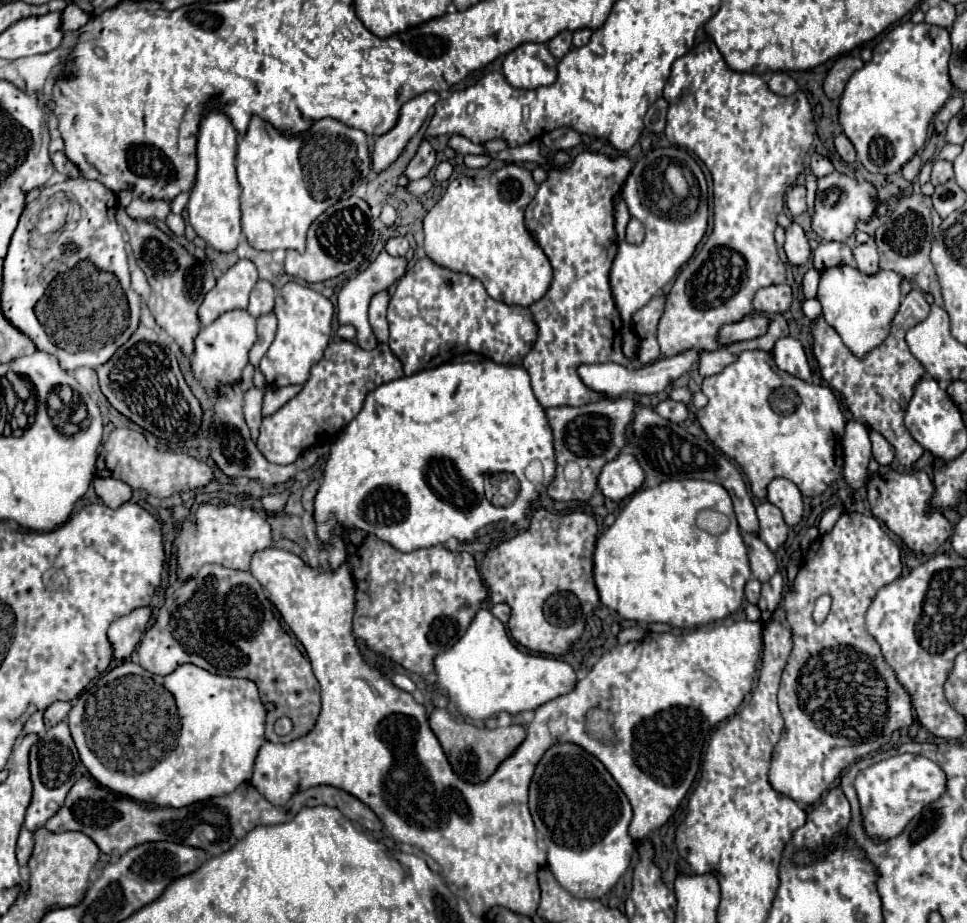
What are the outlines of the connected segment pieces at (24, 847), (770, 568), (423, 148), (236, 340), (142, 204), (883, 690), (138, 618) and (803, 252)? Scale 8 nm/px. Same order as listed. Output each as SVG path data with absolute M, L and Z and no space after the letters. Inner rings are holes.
M22 827L20 835L18 835L18 845L16 845L16 857L18 857L20 865L28 863L32 847L34 847L34 837L32 837L32 833L26 827Z
M742 531L744 543L748 547L748 557L750 557L750 567L752 573L758 581L768 581L774 573L776 573L776 557L772 555L772 551L768 549L768 545L764 541L760 541L758 535Z
M422 139L418 153L412 157L412 161L408 163L404 175L414 181L414 179L422 179L430 173L430 169L436 165L436 151L432 149L432 145L428 143L428 139Z
M244 309L226 311L214 323L200 329L200 333L194 339L194 353L190 357L190 369L192 369L194 379L206 389L210 397L216 399L222 385L240 381L240 373L244 365L248 363L248 353L252 345L256 343L256 339L258 339L256 319Z
M134 197L132 203L126 207L126 213L132 219L159 219L164 221L170 213L170 205L166 201L144 201Z
M846 511L840 515L830 533L824 533L808 547L796 579L788 583L784 593L784 609L786 621L792 629L794 649L782 673L778 691L778 705L786 721L786 729L772 755L768 777L776 791L788 795L794 801L802 801L806 805L816 803L852 761L878 751L884 743L890 741L894 731L914 723L910 695L896 681L894 671L886 665L878 643L868 635L864 625L864 613L870 607L876 591L882 585L898 579L900 573L900 549L880 527L878 519L872 515ZM824 593L832 597L832 609L824 625L816 625L812 619L812 609L814 601Z
M146 605L146 607L138 607L134 611L130 611L128 615L116 619L110 629L108 629L108 637L110 637L110 643L114 645L114 657L116 659L128 659L130 653L136 649L146 625L148 625L148 619L152 615L152 607Z
M790 223L786 227L786 243L784 243L786 257L792 265L804 265L810 257L810 245L804 235L804 229L798 223Z

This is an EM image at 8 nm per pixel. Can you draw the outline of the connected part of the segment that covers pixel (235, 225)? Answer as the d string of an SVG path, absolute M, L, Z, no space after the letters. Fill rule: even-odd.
M218 97L210 101L200 121L198 133L198 175L188 201L188 217L194 231L218 251L234 251L242 239L240 231L240 185L236 181L236 141L238 131L234 129L228 115L216 107Z

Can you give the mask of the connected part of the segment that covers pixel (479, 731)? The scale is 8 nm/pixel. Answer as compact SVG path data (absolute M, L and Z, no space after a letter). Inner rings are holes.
M434 709L430 715L430 727L436 733L442 749L452 765L452 769L470 783L486 781L496 767L510 755L514 749L524 741L526 731L522 725L508 725L508 727L476 727L472 723L460 723L450 717L448 709ZM464 737L464 739L462 739Z

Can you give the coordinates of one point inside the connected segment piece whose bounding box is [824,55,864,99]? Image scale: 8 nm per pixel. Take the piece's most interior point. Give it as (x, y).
(834, 83)

